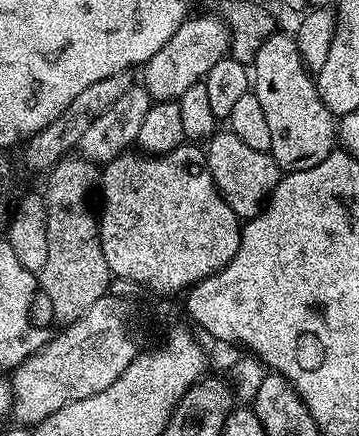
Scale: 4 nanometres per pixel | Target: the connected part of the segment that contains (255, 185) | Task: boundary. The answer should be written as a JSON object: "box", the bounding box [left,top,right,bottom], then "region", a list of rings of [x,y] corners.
{"box":[205,129,281,220],"region":[[[229,129],[216,130],[205,143],[205,162],[223,200],[234,209],[240,220],[254,219],[271,197],[271,190],[281,178],[277,161],[270,151],[252,149]]]}

